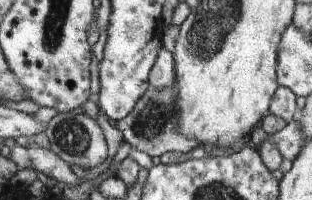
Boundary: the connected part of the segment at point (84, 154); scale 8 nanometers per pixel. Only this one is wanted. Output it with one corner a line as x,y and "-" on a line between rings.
72,112
59,113
47,123
45,132
50,141
49,150
67,164
86,170
94,169
102,164
108,156
108,144
106,143
102,128
100,128
96,121
84,114
72,114

